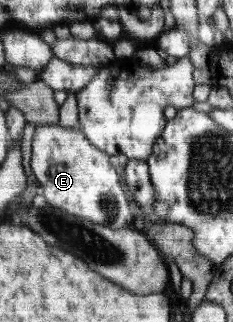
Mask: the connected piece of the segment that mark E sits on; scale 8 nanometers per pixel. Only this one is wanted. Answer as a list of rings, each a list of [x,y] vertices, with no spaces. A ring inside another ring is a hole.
[[[59,124],[37,126],[32,138],[29,166],[43,187],[43,196],[55,208],[60,208],[73,216],[87,219],[93,224],[101,224],[101,226],[117,230],[134,222],[131,210],[127,206],[127,200],[125,200],[125,194],[123,194],[123,190],[119,186],[119,174],[109,164],[109,154],[104,149],[99,149],[96,145],[93,145],[81,130],[61,127]]]

